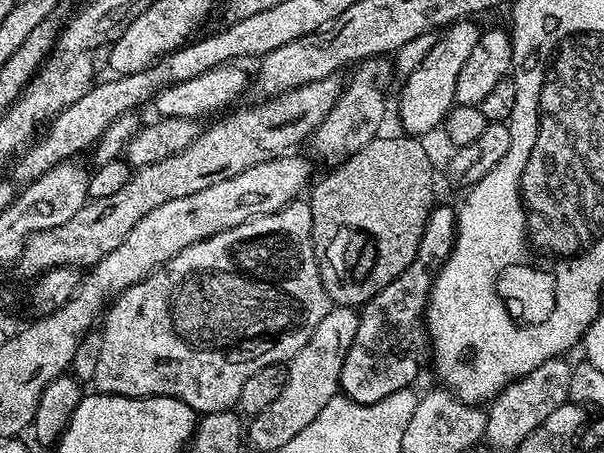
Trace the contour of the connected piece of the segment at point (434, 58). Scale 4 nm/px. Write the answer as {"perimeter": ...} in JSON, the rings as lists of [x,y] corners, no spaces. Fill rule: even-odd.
{"perimeter":[[[472,19],[455,21],[453,25],[447,26],[439,34],[434,47],[426,54],[426,59],[418,64],[412,74],[405,76],[402,83],[404,86],[400,89],[400,125],[405,134],[408,135],[425,135],[431,129],[439,130],[448,110],[453,108],[456,97],[456,84],[458,83],[458,74],[462,72],[462,67],[466,64],[466,59],[474,52],[474,47],[478,43],[482,32],[481,26],[476,26],[477,22]]]}

